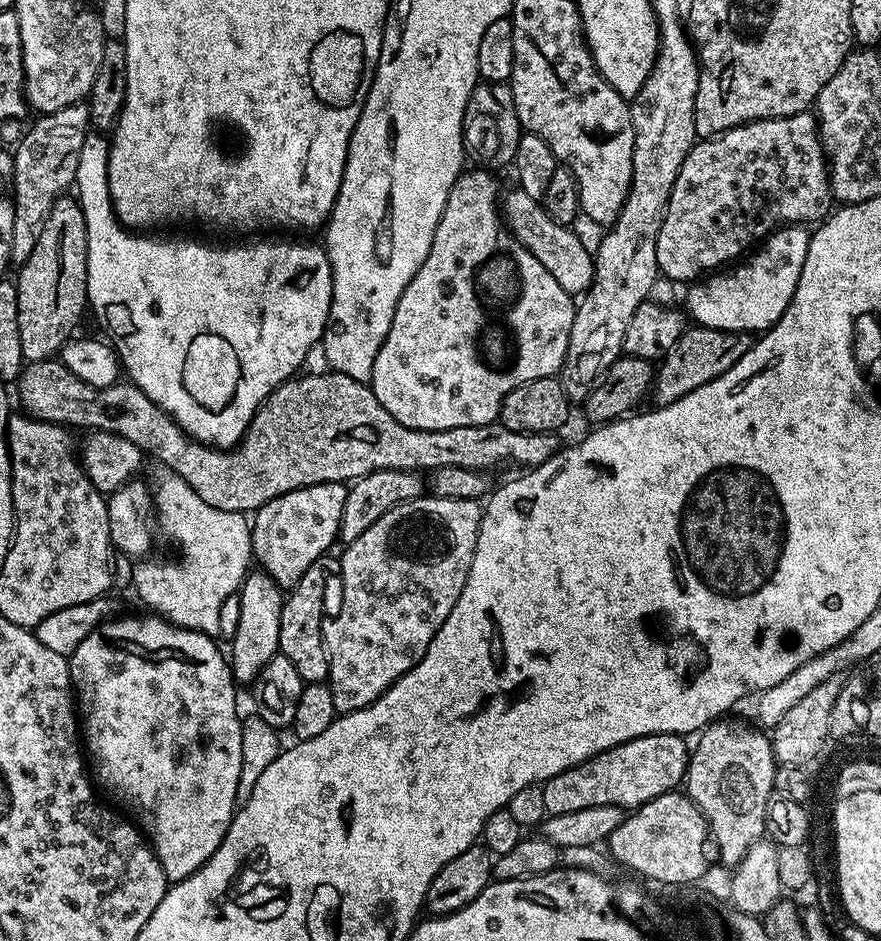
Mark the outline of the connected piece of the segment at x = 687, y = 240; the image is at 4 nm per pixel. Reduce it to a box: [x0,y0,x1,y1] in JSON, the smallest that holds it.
[658,111,833,282]

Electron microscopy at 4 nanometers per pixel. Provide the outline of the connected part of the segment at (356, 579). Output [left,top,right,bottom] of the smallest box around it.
[320,494,482,713]

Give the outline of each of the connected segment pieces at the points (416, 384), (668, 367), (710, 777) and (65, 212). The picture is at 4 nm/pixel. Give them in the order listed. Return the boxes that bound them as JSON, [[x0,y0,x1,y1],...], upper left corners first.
[[370,170,576,430],[655,327,754,406],[686,718,778,866],[14,194,89,362]]

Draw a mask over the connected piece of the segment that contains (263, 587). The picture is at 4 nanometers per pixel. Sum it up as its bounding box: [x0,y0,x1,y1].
[230,570,285,685]

